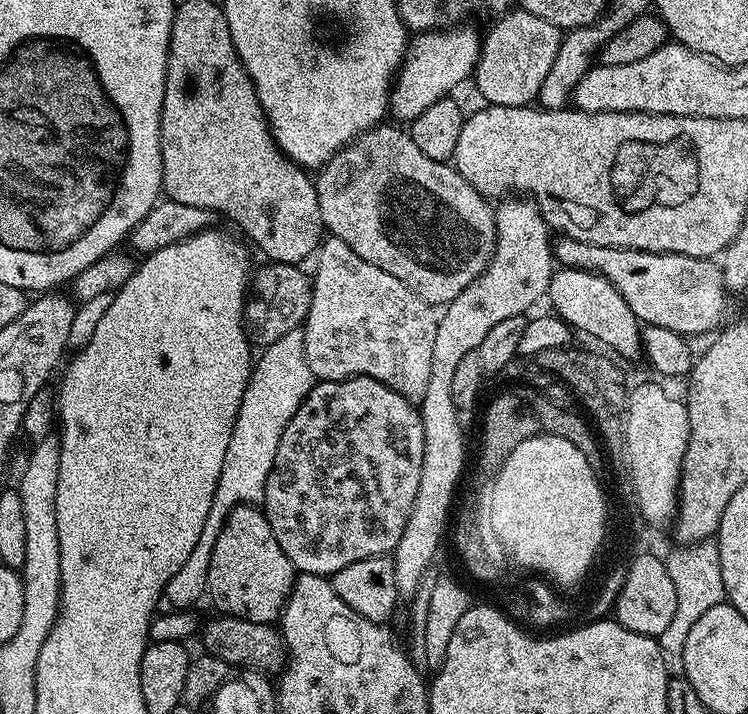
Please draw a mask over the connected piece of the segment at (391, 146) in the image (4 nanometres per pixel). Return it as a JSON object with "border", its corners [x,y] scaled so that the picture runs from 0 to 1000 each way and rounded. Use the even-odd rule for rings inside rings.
{"border":[[[509,171],[487,185],[426,237],[420,252],[425,294],[430,294],[434,321],[463,339],[479,361],[489,361],[495,373],[527,384],[532,395],[541,398],[571,426],[596,429],[612,417],[628,395],[638,392],[658,366],[658,353],[663,347],[663,298],[650,276],[634,266],[603,228],[570,221],[570,216],[559,210],[549,183],[540,181],[539,185],[528,179],[535,176],[519,172]]]}

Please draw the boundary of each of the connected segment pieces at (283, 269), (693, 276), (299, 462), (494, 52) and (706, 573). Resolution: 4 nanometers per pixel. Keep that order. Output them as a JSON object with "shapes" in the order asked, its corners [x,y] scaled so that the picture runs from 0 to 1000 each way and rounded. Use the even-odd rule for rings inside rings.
{"shapes":[[[[353,367],[334,387],[334,413],[326,427],[326,462],[338,483],[357,485],[372,479],[377,468],[402,458],[412,444],[417,422],[417,392],[405,374],[393,370]]],[[[754,331],[742,338],[741,359],[753,374],[777,375],[807,387],[837,417],[857,455],[885,457],[916,473],[936,471],[969,452],[976,410],[968,402],[963,371],[956,363],[913,359],[894,353],[860,353],[852,347],[817,347],[773,339]]],[[[469,527],[461,532],[430,532],[418,536],[414,552],[398,569],[393,585],[388,585],[390,599],[401,599],[401,605],[390,605],[385,611],[382,602],[377,602],[380,616],[455,616],[455,627],[380,627],[380,622],[372,619],[372,636],[366,636],[366,653],[361,658],[361,669],[356,669],[356,686],[350,702],[350,716],[361,731],[361,742],[366,754],[372,754],[372,765],[388,782],[397,803],[413,801],[421,807],[443,810],[452,798],[468,793],[473,787],[484,787],[496,779],[516,779],[528,773],[532,759],[537,754],[537,742],[543,742],[543,731],[548,725],[548,714],[553,709],[553,696],[559,692],[559,674],[564,669],[564,636],[567,634],[567,604],[564,602],[564,585],[560,570],[552,562],[543,559],[537,552],[521,546],[511,535],[505,535],[493,527]],[[444,594],[455,594],[455,611],[444,611],[449,599]]],[[[680,14],[659,28],[663,29],[658,41],[646,46],[634,102],[636,123],[647,139],[643,141],[648,147],[689,151],[710,147],[722,133],[725,115],[730,115],[735,92],[741,92],[741,81],[746,81],[751,42],[741,36],[741,31],[730,31],[730,25],[719,25],[719,20],[699,14]]],[[[951,755],[936,756],[930,762],[904,765],[904,769],[894,779],[890,779],[890,789],[896,811],[901,815],[901,832],[906,832],[906,854],[901,860],[896,877],[890,877],[890,882],[885,882],[885,888],[880,895],[882,909],[885,910],[885,929],[889,930],[894,948],[913,947],[917,894],[922,888],[925,878],[928,878],[928,871],[933,871],[933,866],[939,866],[939,860],[944,860],[944,854],[952,853],[953,849],[967,846],[971,840],[968,817],[965,815],[965,787],[963,786],[961,761],[956,755]]]]}

